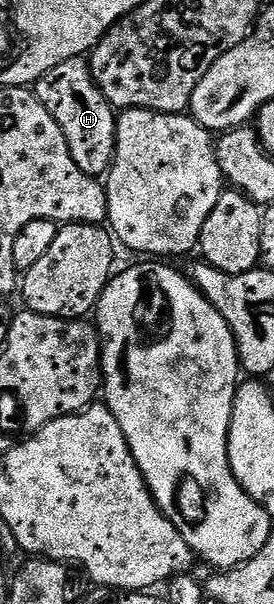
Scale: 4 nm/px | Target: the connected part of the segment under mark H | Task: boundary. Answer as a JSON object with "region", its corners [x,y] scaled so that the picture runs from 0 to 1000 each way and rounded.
{"region":[[[299,94],[219,101],[204,114],[175,114],[175,121],[161,121],[161,127],[120,139],[117,149],[161,180],[190,187],[204,207],[219,207],[234,233],[248,233],[248,253],[263,253],[263,267],[277,267],[288,280],[321,291],[383,291],[416,270],[431,190],[372,149],[347,142],[325,103]]]}

